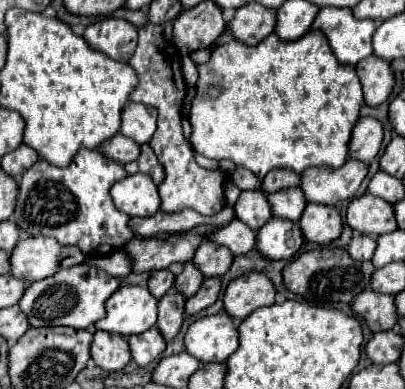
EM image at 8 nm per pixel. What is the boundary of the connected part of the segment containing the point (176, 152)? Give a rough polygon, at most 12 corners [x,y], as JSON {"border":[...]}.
{"border":[[161,26],[139,28],[129,102],[159,110],[149,146],[165,168],[159,210],[225,206],[225,172],[205,170],[183,134],[187,86]]}

